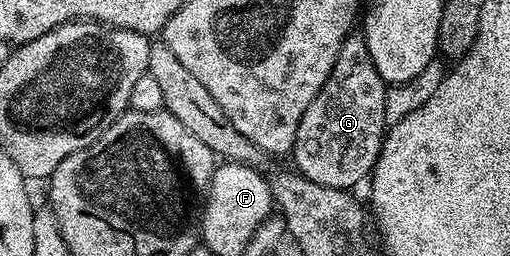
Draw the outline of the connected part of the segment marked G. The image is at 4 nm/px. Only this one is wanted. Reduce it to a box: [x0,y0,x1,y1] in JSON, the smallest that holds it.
[290,32,389,190]

